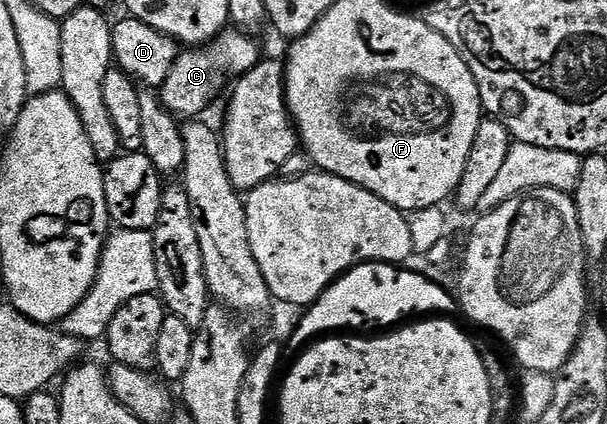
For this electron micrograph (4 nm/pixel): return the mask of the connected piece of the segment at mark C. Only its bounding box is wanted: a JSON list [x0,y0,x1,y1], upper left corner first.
[158,29,262,121]

